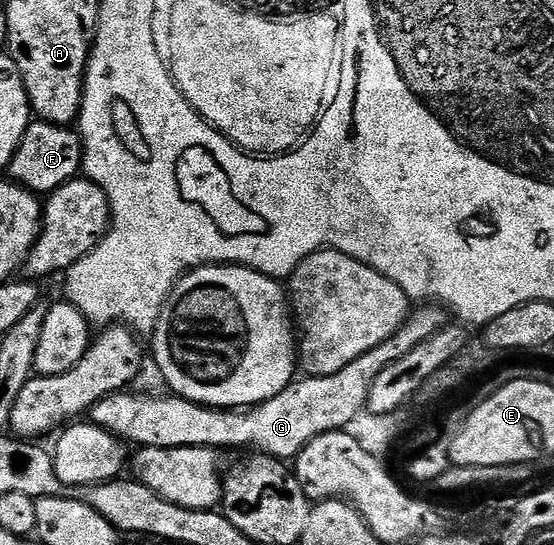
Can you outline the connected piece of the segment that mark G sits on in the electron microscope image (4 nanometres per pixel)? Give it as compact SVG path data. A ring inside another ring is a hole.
M434 303L423 304L415 308L398 331L384 343L380 343L380 347L372 347L372 351L348 363L348 367L336 371L336 375L307 376L302 379L306 381L292 383L287 389L280 391L280 395L245 411L216 409L173 395L149 397L146 393L123 391L109 393L104 399L97 401L90 408L88 417L93 424L119 441L134 447L196 447L215 451L250 448L250 451L257 451L262 455L293 459L312 439L350 427L361 415L362 409L364 413L367 408L370 388L376 375L380 375L380 371L384 371L388 363L404 359L404 355L408 355L412 347L436 335L447 321L448 313L445 308Z

